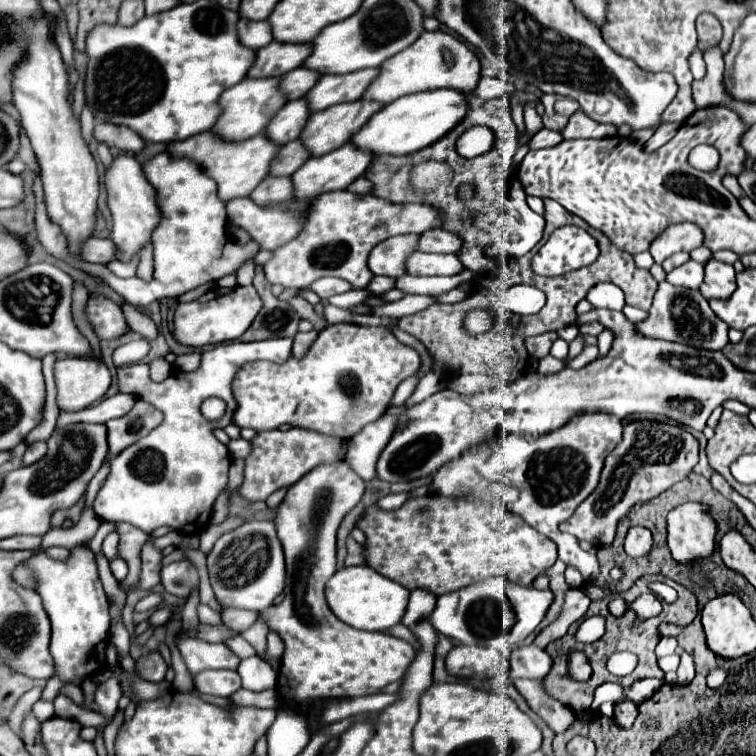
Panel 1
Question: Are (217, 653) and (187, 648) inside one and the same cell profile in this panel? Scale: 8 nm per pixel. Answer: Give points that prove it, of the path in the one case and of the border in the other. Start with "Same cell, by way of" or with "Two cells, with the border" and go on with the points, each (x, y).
Same cell, by way of (202, 652)

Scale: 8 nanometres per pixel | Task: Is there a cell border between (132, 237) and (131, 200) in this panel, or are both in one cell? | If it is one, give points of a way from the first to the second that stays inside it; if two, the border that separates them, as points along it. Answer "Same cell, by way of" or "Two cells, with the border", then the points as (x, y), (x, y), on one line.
Same cell, by way of (131, 219)

